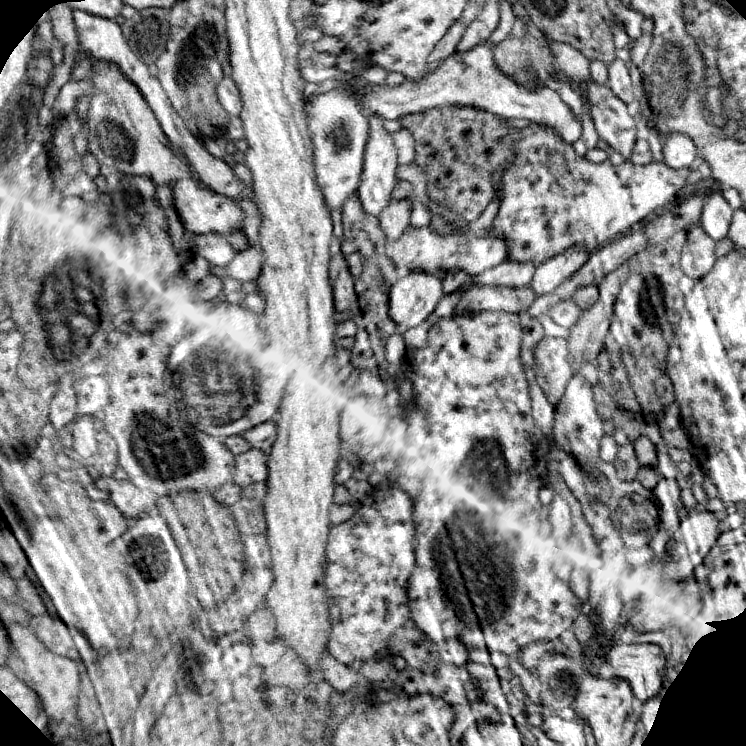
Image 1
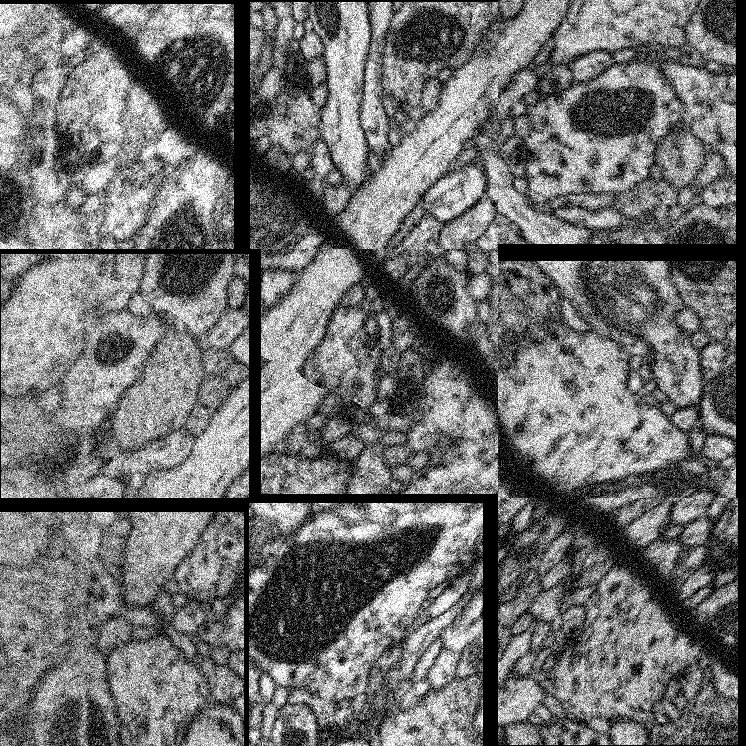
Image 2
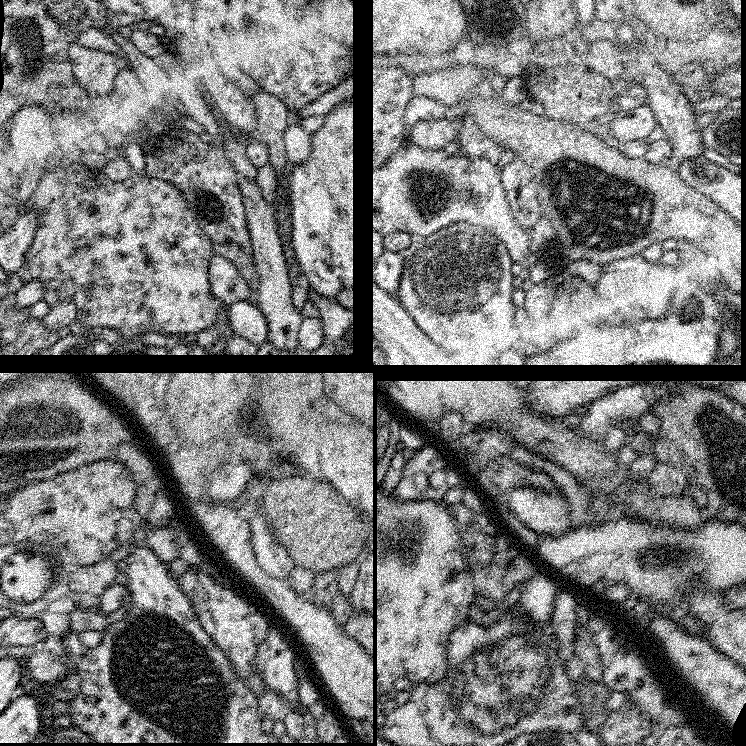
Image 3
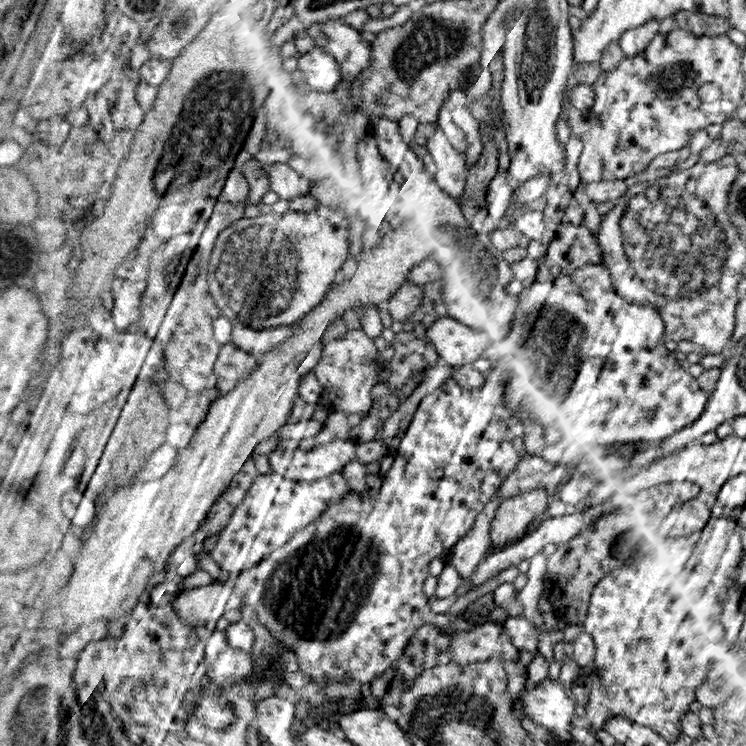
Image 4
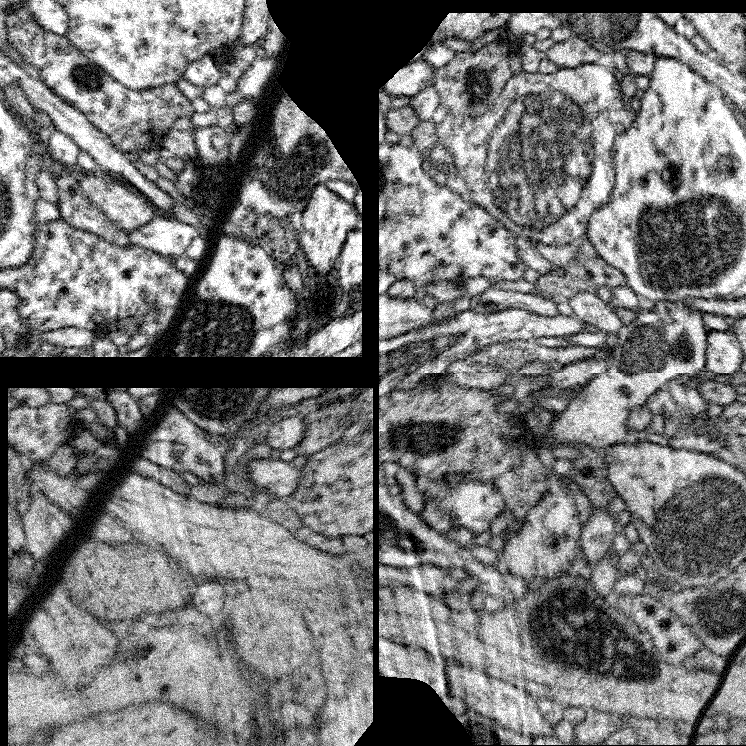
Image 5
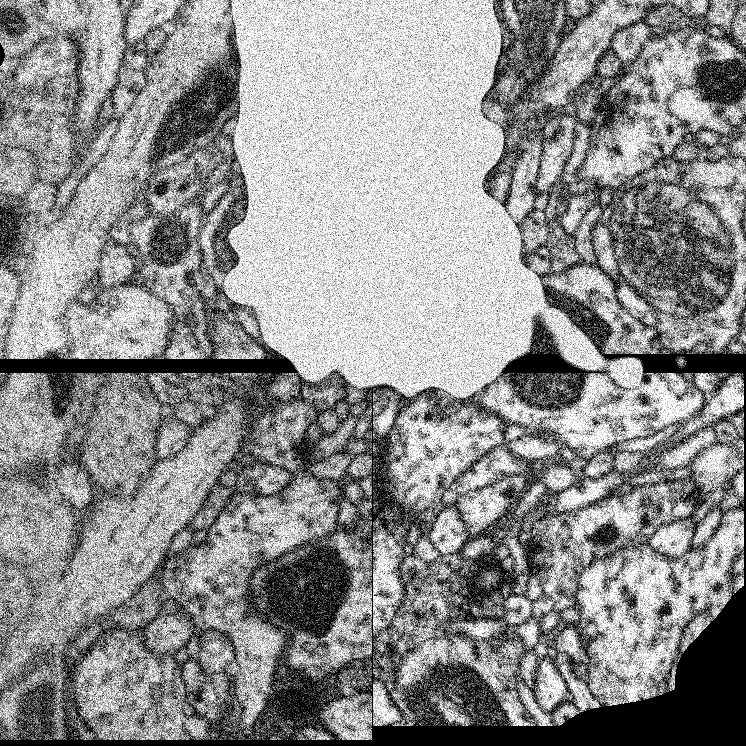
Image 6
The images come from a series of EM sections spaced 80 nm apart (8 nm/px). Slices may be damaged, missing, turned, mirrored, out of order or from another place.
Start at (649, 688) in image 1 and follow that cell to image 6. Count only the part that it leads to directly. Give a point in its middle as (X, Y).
(364, 721)

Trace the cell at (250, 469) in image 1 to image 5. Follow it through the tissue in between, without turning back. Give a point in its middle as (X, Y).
(46, 523)

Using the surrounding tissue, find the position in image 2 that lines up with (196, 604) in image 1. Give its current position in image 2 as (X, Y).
(111, 417)

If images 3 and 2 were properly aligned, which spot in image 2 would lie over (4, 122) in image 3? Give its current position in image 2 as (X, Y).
(504, 730)

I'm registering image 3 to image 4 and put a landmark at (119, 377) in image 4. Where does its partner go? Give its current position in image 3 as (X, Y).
(357, 508)

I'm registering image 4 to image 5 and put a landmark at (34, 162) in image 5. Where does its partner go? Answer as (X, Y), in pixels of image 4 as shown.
(577, 462)

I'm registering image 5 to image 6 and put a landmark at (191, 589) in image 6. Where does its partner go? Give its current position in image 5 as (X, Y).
(238, 474)

